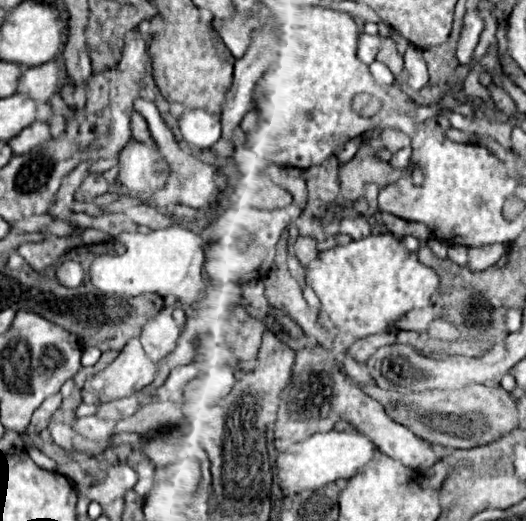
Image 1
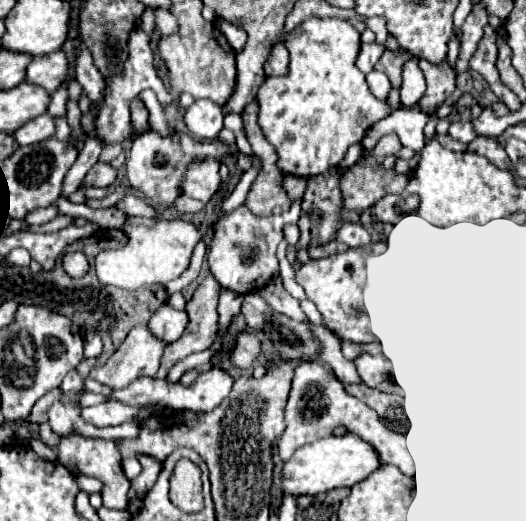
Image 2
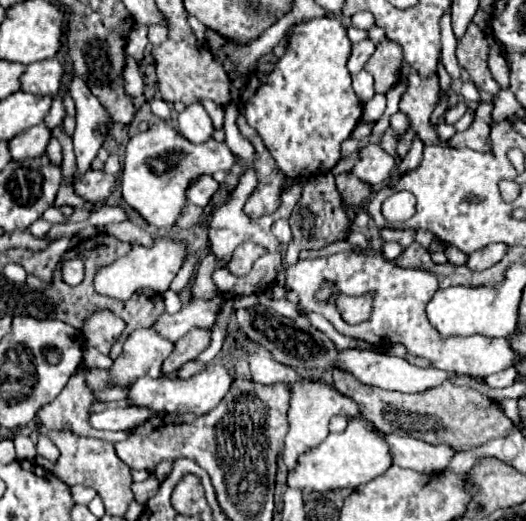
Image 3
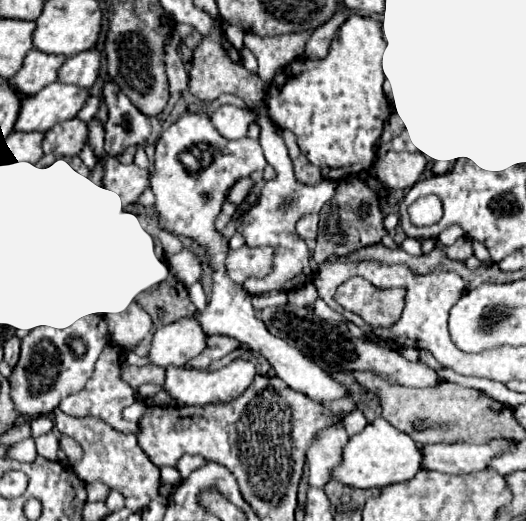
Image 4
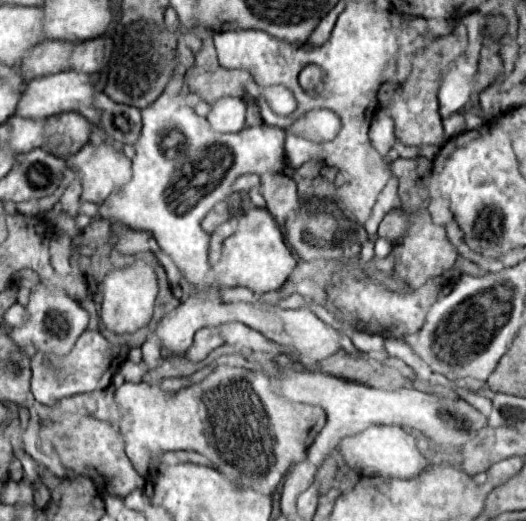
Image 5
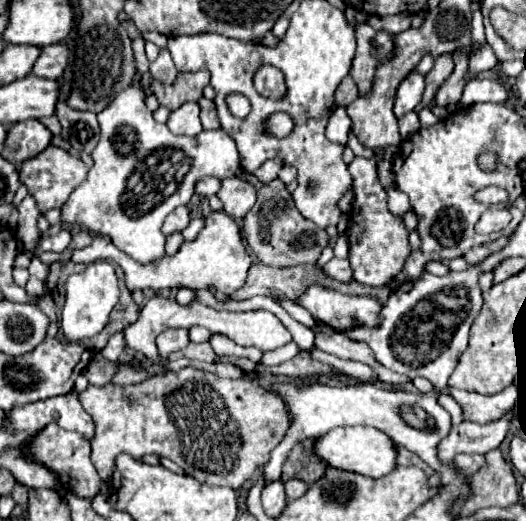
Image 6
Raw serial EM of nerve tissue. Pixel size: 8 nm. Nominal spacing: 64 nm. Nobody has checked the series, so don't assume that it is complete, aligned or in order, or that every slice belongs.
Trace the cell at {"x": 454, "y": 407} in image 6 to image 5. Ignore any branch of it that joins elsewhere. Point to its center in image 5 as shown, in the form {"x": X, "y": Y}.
{"x": 482, "y": 404}

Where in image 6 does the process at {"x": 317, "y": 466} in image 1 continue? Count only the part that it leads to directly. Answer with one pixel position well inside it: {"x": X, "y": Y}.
{"x": 364, "y": 451}

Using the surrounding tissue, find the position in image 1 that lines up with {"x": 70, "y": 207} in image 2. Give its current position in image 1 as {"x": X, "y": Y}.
{"x": 68, "y": 216}

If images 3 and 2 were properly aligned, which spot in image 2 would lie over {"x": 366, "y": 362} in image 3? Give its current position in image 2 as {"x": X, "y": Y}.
{"x": 369, "y": 363}

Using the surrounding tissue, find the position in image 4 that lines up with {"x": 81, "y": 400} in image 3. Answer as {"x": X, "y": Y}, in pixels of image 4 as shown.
{"x": 105, "y": 395}

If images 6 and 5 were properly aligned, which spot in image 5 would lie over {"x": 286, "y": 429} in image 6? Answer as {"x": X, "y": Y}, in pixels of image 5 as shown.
{"x": 323, "y": 428}

